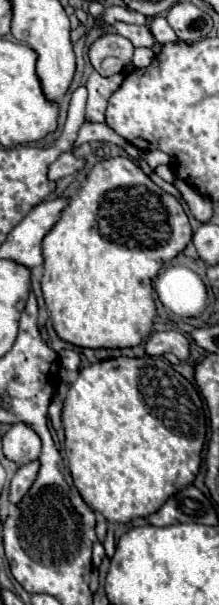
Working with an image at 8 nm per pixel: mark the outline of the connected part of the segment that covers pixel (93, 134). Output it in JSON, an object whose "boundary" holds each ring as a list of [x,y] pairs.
{"boundary":[[[85,121],[78,132],[78,137],[72,145],[72,151],[83,143],[101,141],[104,143],[116,143],[119,147],[125,147],[128,142],[114,132],[106,123],[91,123]]]}

